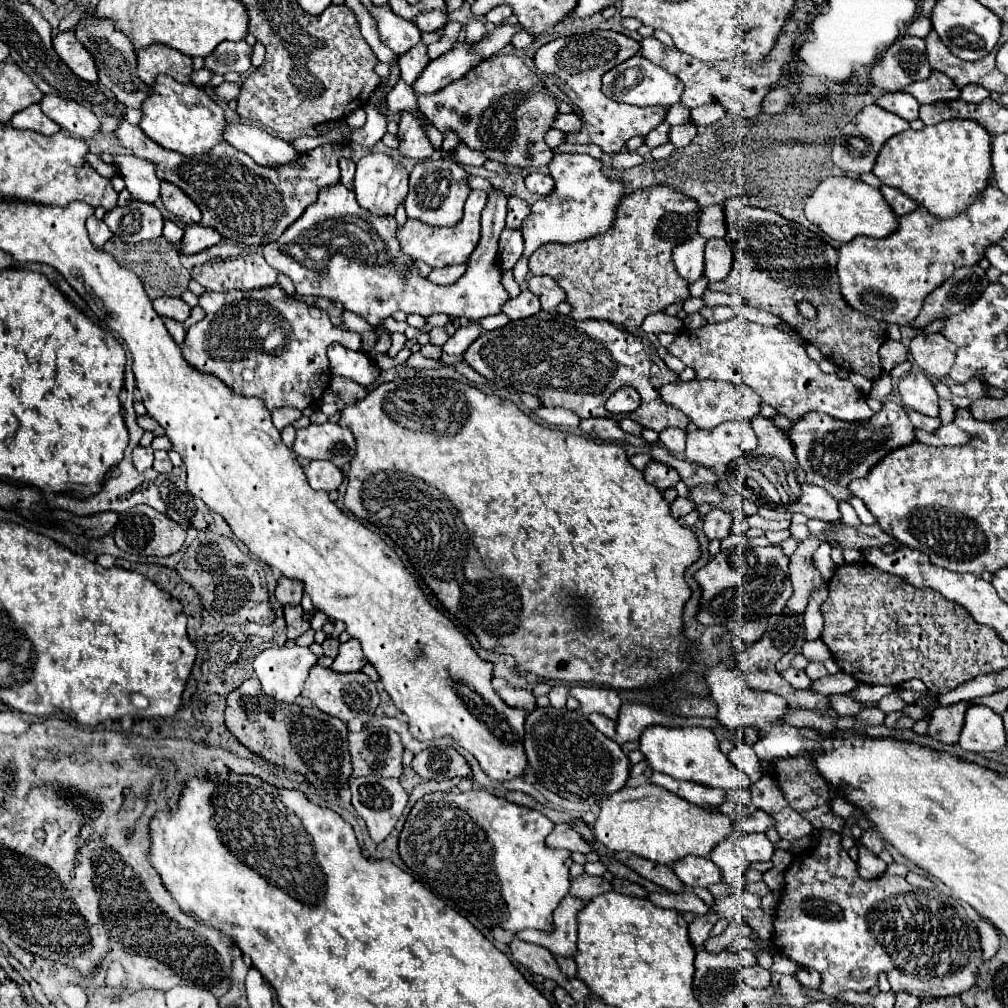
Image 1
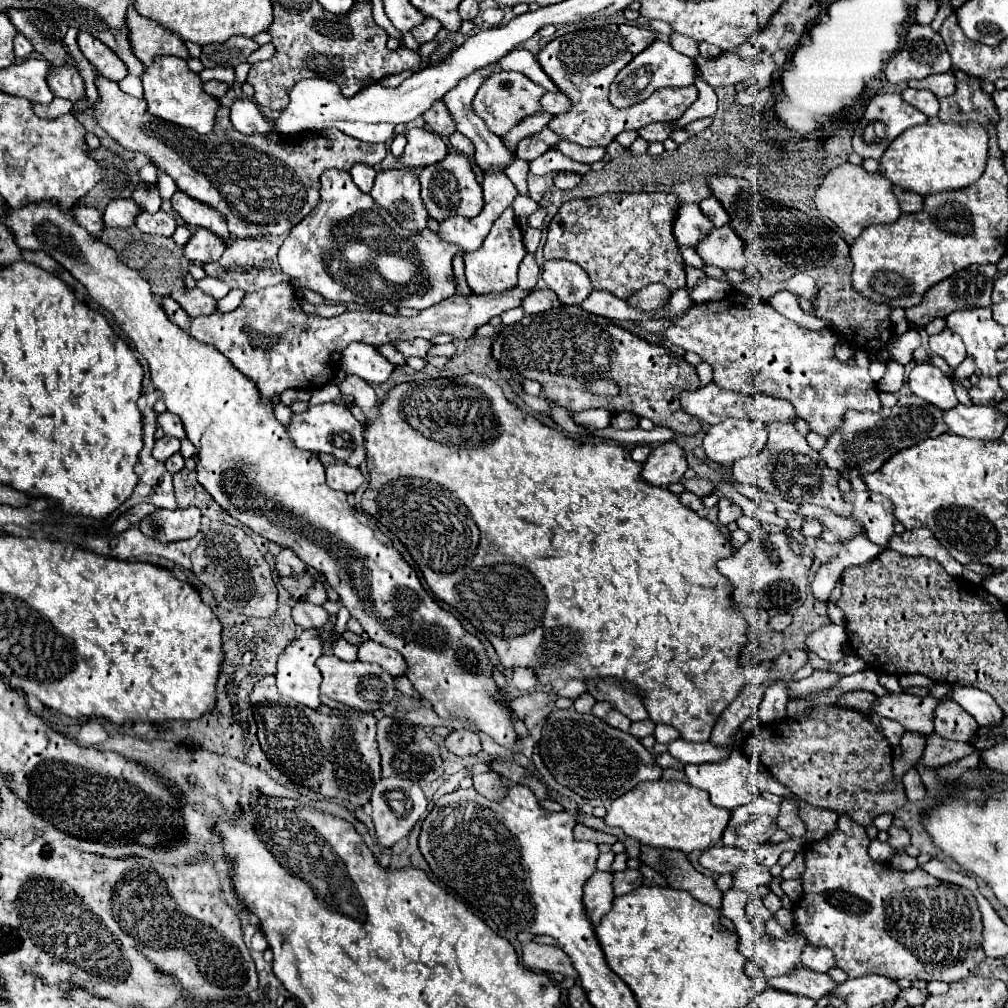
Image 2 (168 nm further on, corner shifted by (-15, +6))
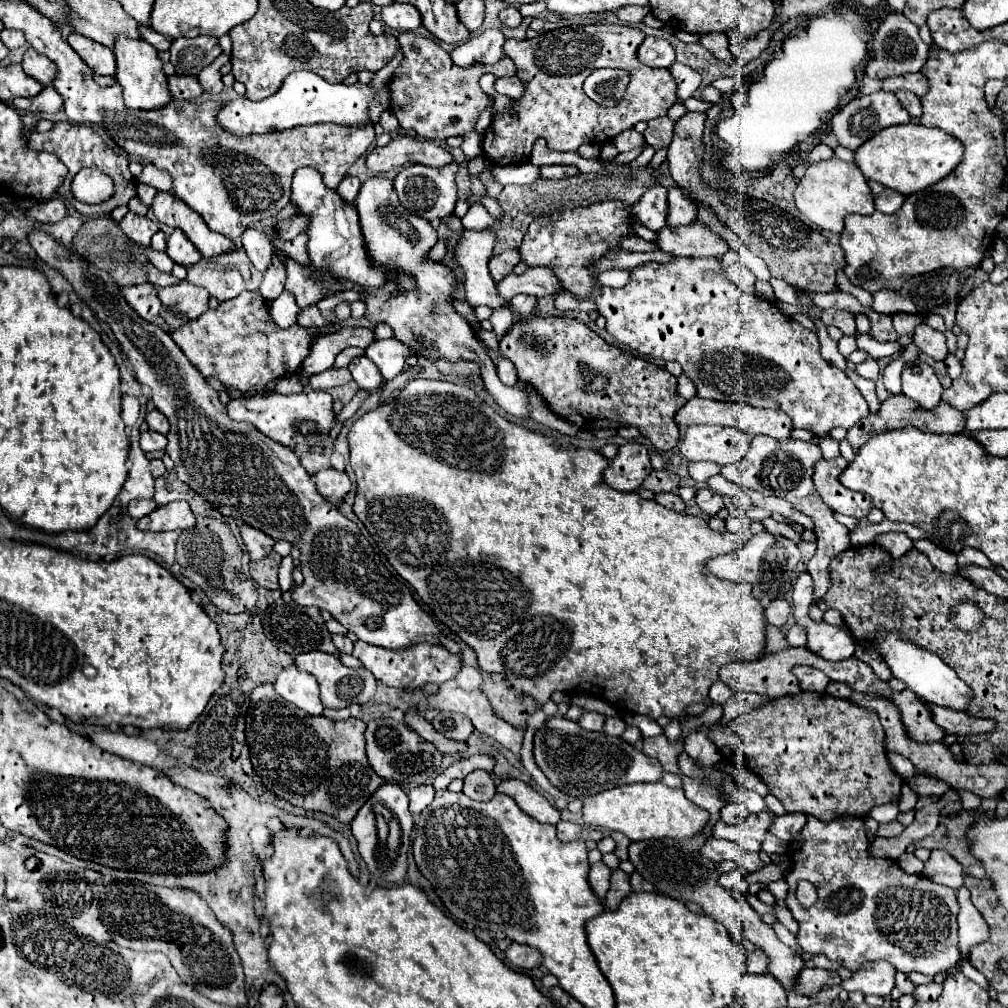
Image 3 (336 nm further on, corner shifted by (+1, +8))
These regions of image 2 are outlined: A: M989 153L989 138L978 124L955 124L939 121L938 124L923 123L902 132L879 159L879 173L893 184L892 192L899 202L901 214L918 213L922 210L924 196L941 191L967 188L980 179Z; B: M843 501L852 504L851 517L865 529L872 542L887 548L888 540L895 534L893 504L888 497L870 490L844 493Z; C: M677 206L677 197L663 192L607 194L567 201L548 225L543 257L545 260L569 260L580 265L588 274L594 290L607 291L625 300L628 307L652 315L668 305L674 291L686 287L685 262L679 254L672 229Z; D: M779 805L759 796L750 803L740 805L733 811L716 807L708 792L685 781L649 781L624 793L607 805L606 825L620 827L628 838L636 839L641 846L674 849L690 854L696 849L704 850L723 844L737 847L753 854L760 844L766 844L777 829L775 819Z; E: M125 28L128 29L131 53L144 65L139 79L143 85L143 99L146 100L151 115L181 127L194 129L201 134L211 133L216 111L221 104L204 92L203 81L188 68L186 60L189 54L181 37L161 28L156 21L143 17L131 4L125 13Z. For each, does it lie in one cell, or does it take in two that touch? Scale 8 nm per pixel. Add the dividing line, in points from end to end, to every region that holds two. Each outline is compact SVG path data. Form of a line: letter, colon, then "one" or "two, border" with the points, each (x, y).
A: two, border (893, 186), (897, 185), (906, 188), (923, 197)
B: one
C: two, border (673, 291), (665, 284), (652, 282), (638, 288), (624, 299)
D: two, border (731, 812), (721, 834), (721, 843)
E: two, border (185, 60), (171, 54), (157, 55), (149, 64), (144, 66)

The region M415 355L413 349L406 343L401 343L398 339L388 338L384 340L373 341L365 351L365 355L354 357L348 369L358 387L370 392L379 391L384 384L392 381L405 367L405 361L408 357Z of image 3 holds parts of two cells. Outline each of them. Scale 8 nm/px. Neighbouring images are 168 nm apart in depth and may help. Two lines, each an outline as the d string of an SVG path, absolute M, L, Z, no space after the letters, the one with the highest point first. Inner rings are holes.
M395 338L373 341L365 351L365 356L378 367L383 377L383 384L392 381L405 367L408 357L412 355L415 355L414 350Z
M365 355L354 357L348 369L358 387L370 392L379 391L383 387L383 377L376 364Z

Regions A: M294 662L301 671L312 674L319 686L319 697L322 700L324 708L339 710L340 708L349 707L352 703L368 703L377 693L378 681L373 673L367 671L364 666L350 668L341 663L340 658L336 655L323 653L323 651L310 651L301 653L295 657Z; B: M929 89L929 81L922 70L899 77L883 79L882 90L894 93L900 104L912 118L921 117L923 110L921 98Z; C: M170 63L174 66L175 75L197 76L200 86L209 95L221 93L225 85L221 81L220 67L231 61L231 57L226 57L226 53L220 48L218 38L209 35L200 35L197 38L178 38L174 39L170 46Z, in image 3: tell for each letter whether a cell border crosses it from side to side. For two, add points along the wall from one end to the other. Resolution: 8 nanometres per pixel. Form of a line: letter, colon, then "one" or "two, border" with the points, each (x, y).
A: one
B: two, border (895, 94), (900, 89), (905, 89), (921, 97)
C: two, border (223, 52), (209, 63), (197, 76)

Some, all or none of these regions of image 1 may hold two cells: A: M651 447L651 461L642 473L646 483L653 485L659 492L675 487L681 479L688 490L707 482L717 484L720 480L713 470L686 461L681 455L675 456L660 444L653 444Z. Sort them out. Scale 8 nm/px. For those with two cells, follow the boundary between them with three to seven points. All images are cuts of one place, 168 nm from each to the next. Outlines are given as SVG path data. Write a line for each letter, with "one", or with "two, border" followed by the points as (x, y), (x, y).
A: two, border (651, 458), (672, 467), (681, 478)

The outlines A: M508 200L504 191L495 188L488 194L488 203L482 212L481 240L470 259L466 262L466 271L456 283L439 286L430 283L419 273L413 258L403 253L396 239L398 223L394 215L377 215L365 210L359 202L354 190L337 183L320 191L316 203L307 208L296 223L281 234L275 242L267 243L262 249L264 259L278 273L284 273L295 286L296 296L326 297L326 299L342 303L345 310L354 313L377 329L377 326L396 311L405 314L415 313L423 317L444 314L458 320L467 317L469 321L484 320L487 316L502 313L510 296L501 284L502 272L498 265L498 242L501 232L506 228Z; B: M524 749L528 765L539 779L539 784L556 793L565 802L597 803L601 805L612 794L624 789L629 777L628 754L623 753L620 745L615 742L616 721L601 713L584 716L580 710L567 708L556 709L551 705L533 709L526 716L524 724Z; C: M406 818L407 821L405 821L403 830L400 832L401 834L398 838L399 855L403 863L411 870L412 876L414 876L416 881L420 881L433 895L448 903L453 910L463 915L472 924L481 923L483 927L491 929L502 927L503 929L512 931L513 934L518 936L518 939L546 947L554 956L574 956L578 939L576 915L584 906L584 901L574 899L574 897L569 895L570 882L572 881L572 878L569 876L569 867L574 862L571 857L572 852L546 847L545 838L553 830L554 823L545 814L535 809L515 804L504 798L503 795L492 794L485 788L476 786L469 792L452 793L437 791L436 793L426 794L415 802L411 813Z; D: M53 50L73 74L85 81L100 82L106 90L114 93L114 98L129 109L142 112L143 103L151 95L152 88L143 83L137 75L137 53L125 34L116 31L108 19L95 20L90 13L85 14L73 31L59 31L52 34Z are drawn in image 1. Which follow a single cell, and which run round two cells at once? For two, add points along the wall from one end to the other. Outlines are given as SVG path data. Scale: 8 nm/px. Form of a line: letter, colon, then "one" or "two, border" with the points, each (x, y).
A: one
B: two, border (588, 716), (588, 720), (602, 734), (614, 740)
C: two, border (568, 894), (552, 911), (552, 924), (549, 930), (528, 927), (521, 930), (517, 935)
D: two, border (74, 30), (74, 35), (93, 59), (98, 81)

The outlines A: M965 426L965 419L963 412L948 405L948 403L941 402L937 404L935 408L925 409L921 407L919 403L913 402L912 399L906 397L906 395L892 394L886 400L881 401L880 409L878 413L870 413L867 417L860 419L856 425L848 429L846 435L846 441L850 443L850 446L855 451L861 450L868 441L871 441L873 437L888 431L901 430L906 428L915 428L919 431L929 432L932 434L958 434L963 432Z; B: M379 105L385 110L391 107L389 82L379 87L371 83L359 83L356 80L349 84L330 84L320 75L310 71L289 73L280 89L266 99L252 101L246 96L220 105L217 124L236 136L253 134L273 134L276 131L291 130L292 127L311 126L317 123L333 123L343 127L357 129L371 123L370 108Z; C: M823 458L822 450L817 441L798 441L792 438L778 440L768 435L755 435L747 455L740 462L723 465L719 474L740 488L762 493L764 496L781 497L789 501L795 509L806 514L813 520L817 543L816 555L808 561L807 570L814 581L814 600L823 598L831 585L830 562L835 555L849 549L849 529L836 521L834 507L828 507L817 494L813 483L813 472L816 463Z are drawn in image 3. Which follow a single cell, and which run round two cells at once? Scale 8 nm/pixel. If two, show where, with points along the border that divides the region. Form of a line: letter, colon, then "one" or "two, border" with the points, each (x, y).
A: one
B: one
C: one

